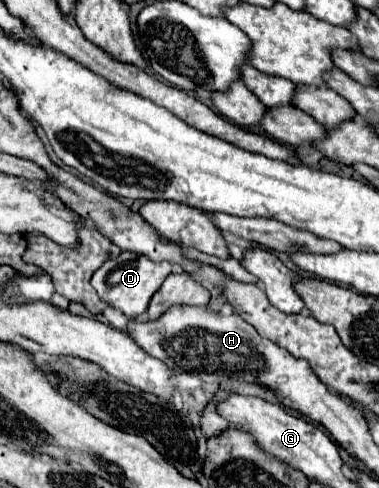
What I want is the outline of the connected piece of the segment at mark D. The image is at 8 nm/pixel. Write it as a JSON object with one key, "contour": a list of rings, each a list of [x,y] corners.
{"contour":[[[123,251],[119,257],[103,263],[93,279],[91,285],[95,287],[95,291],[99,293],[99,297],[107,303],[111,303],[111,307],[121,309],[127,317],[137,319],[139,315],[143,315],[143,311],[147,311],[151,297],[155,295],[155,291],[161,287],[161,283],[165,281],[165,277],[173,271],[169,261],[151,261],[145,255],[137,255],[133,251]]]}

